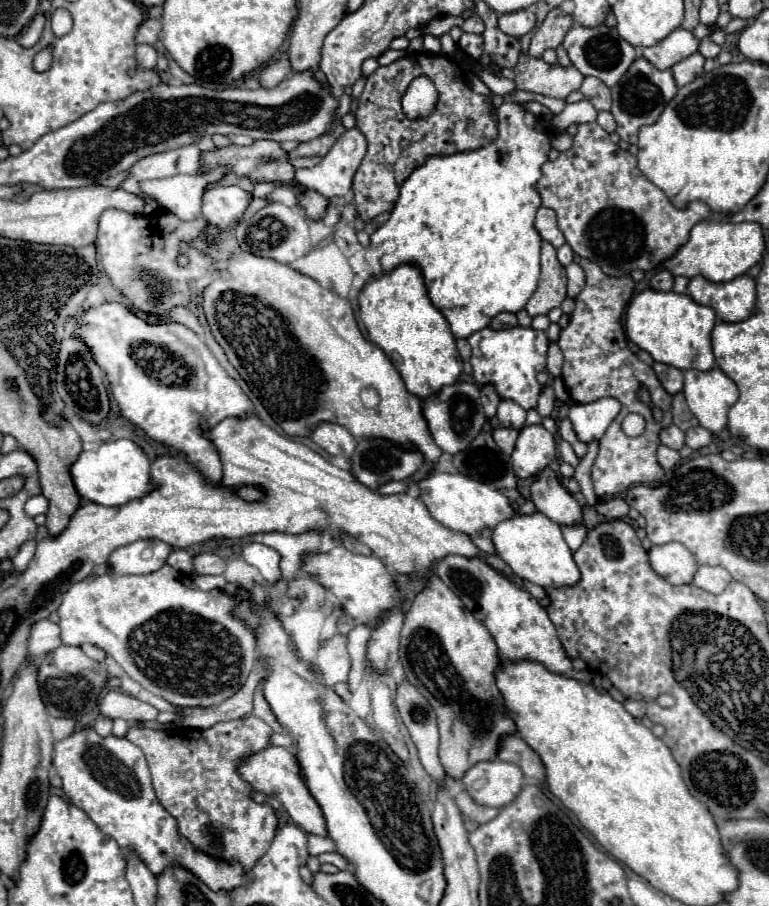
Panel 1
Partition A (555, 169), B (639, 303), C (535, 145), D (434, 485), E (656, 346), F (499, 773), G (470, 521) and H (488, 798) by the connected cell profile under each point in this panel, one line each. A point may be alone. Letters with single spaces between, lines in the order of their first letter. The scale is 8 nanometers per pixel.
A
B E
C
D G
F H

